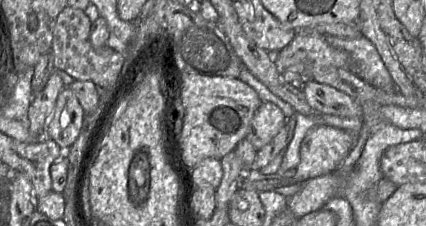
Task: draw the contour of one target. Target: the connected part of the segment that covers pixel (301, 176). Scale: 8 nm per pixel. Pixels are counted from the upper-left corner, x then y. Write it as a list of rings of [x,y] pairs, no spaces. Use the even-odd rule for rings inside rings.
[[[317,125],[311,128],[302,140],[300,162],[295,167],[297,182],[316,178],[339,168],[343,160],[357,143],[358,135],[329,125]]]

